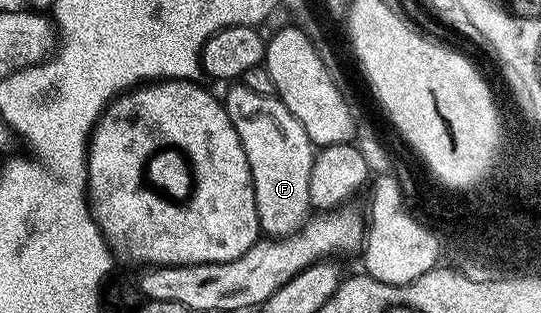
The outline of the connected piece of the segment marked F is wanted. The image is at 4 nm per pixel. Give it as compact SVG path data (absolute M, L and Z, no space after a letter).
M240 82L231 83L227 88L230 89L224 95L226 113L232 126L236 126L236 134L240 134L248 158L259 229L270 238L291 236L312 215L308 178L312 178L316 146L277 95L255 94Z

